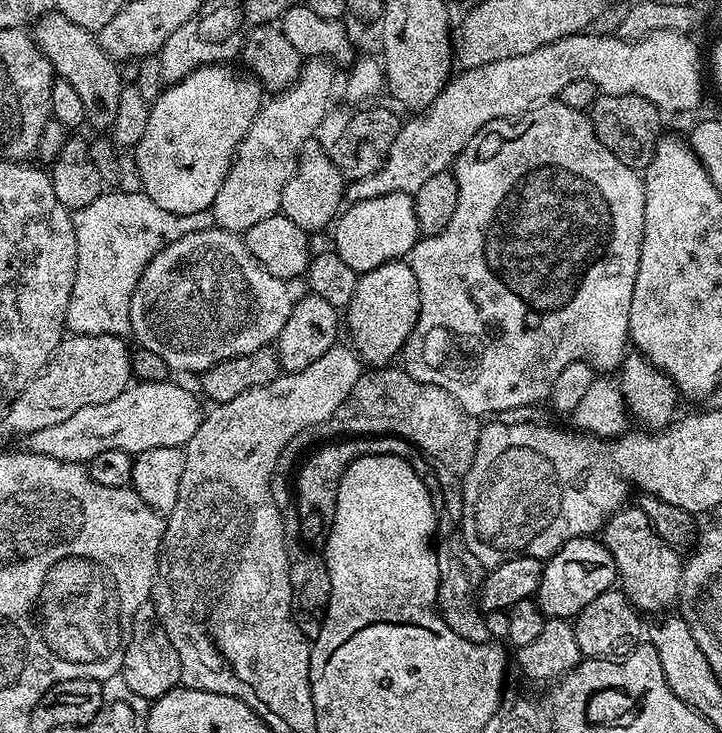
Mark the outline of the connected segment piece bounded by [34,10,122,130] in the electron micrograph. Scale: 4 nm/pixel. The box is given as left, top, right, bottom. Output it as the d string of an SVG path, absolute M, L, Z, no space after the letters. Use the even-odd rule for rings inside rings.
M58 11L45 12L35 21L34 39L41 54L48 59L53 73L59 79L68 80L78 98L82 98L82 106L86 106L86 121L96 128L111 129L114 114L118 114L118 94L122 87L117 61L108 56L101 48L93 33L82 30L82 26L74 26L70 18Z

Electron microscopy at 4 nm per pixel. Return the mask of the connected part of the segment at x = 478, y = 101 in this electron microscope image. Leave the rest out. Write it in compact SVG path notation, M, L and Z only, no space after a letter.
M662 30L640 40L626 40L619 35L597 36L595 34L581 34L567 36L558 42L550 42L546 46L538 46L538 50L530 50L530 54L518 54L512 58L502 58L498 62L483 64L477 68L463 69L453 75L448 83L430 102L430 106L423 109L413 120L405 119L400 125L398 138L394 138L394 146L390 146L390 154L384 159L384 165L374 174L361 180L353 180L347 185L346 196L355 202L366 198L378 198L382 194L391 192L406 192L415 194L422 182L439 172L449 171L455 165L461 150L472 141L490 122L507 120L520 116L540 104L555 101L560 95L562 86L569 82L578 82L578 78L586 78L594 82L594 86L605 96L610 94L634 94L646 98L661 113L688 112L700 104L700 95L704 92L704 78L706 82L706 68L700 65L700 48L692 41L691 35Z

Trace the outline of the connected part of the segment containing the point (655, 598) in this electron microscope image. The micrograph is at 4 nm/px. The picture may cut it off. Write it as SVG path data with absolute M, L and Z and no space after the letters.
M639 506L621 507L609 518L602 529L602 542L610 550L616 563L619 587L628 595L628 601L641 613L660 612L677 603L680 598L680 583L684 577L681 553L675 552L652 528L650 518Z

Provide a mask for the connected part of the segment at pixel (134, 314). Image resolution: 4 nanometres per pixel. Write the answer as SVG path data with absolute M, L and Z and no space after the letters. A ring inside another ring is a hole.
M211 226L171 240L146 266L130 298L131 335L136 336L139 347L160 355L169 369L199 374L218 362L267 348L276 341L294 303L288 288L248 253L237 233Z

